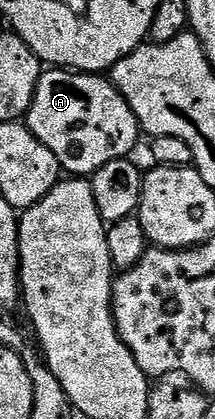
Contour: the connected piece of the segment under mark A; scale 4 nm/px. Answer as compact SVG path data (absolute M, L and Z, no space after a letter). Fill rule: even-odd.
M48 67L41 72L26 124L46 148L54 151L61 170L77 178L91 178L93 173L106 167L106 163L125 160L131 154L128 152L139 143L140 137L142 138L140 124L134 111L130 111L130 103L122 99L122 95L107 76L69 71L63 67Z

